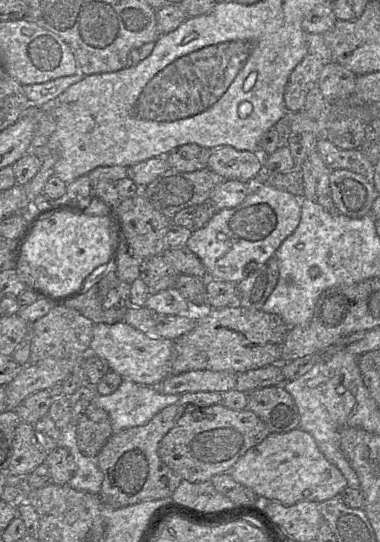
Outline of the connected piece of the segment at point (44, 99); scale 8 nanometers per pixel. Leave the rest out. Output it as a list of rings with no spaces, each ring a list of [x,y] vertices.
[[[82,73],[59,77],[44,83],[24,85],[23,90],[31,105],[51,109],[58,96],[85,77]]]

